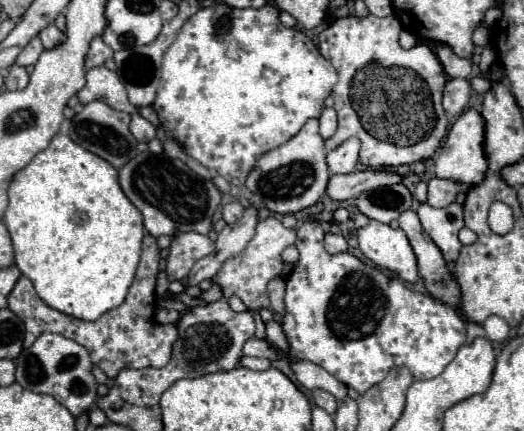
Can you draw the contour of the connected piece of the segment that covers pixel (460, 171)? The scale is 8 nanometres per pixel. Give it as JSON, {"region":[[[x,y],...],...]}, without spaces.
{"region":[[[467,109],[449,129],[445,143],[439,151],[439,157],[435,159],[435,167],[433,173],[439,179],[451,179],[457,183],[465,183],[465,185],[477,185],[485,179],[487,173],[487,157],[483,153],[483,135],[485,135],[485,127],[483,127],[483,117],[479,111],[475,109]]]}

